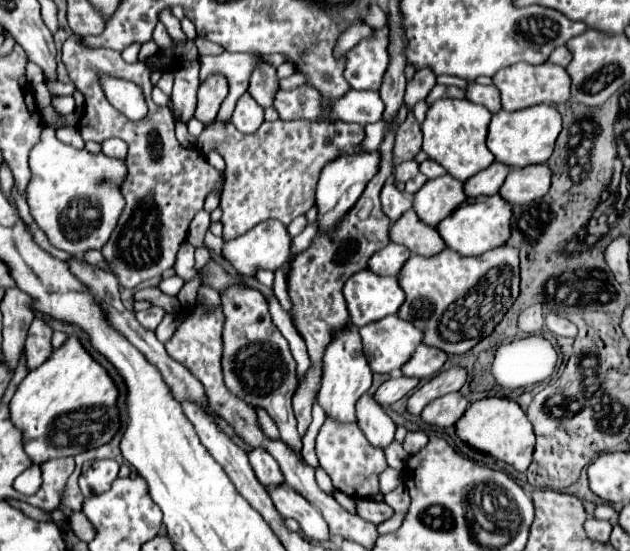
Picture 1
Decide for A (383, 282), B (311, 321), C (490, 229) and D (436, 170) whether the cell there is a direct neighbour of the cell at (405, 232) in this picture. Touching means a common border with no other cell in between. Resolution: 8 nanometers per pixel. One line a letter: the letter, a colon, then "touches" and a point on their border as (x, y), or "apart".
A: apart
B: touches (388, 233)
C: touches (441, 236)
D: apart

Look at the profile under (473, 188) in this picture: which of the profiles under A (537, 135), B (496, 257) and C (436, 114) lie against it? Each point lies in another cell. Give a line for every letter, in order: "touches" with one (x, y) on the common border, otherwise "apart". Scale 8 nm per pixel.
A: touches (504, 162)
B: apart
C: touches (478, 171)

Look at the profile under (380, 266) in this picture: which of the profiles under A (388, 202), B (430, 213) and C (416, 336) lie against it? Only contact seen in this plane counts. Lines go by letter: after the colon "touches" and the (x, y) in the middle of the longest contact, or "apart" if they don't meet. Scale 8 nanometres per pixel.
A: apart
B: apart
C: apart

